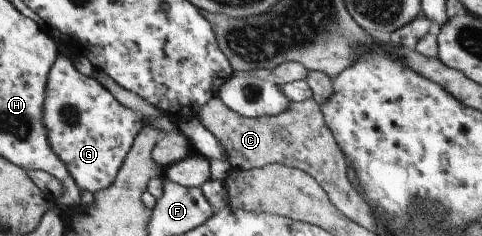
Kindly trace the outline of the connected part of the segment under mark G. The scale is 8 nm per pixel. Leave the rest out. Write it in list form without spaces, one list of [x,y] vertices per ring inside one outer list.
[[[66,51],[58,52],[47,74],[42,122],[50,148],[65,164],[69,178],[80,192],[94,194],[110,185],[118,174],[124,157],[142,129],[141,119],[115,101],[91,76],[78,73],[71,59]]]

